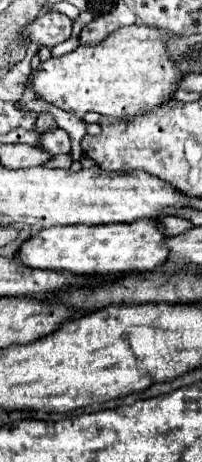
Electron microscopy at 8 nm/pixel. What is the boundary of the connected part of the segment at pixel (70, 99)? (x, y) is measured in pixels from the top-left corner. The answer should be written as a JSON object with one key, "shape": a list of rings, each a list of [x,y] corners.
{"shape":[[[126,26],[116,30],[98,46],[80,46],[60,58],[50,58],[40,64],[38,72],[28,82],[42,100],[82,118],[86,112],[130,120],[136,114],[146,114],[178,90],[178,82],[186,76],[170,58],[166,42],[174,34],[150,26]]]}

